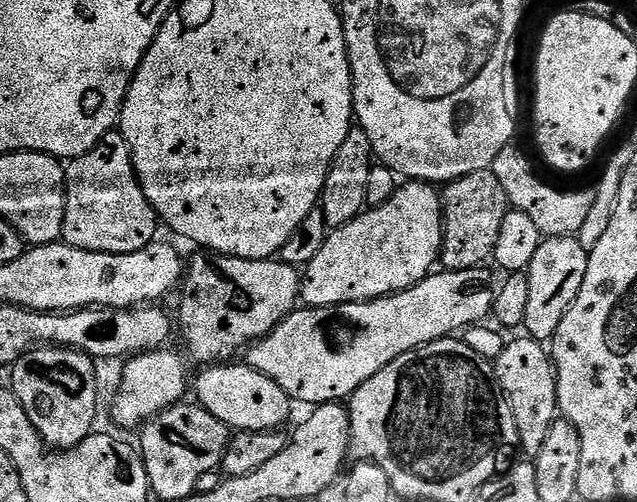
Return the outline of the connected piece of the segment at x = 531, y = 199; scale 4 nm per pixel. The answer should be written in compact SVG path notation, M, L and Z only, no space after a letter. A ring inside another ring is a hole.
M510 143L505 149L501 149L491 166L494 176L501 182L501 187L506 193L508 204L516 211L528 213L536 223L538 231L545 237L576 236L593 209L596 200L594 188L563 192L543 183L526 155L516 145Z

